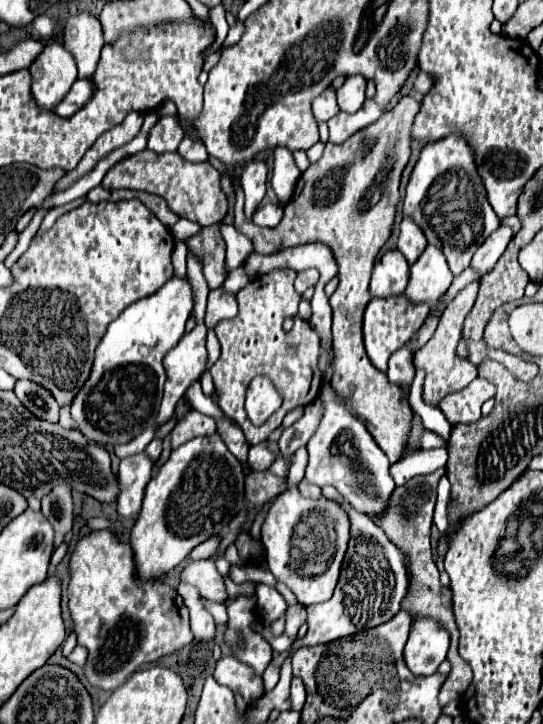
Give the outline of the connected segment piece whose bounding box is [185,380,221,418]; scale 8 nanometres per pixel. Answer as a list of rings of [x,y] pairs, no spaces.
[[[199,380],[194,381],[187,391],[185,392],[185,397],[188,399],[190,405],[195,410],[203,412],[203,414],[211,414],[213,418],[217,418],[221,414],[221,410],[213,404],[213,400],[209,396],[203,394],[201,390],[201,383]]]

